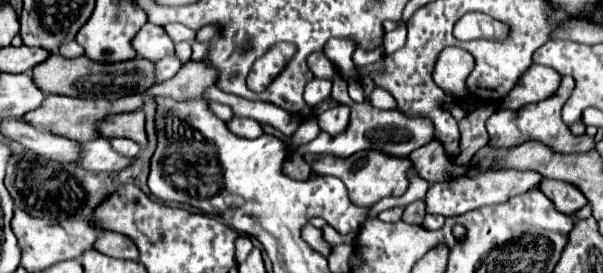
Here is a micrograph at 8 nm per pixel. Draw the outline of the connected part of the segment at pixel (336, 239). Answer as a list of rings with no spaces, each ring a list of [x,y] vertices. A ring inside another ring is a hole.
[[[326,224],[322,229],[323,238],[332,246],[339,244],[354,245],[355,235],[340,235],[333,227]]]

